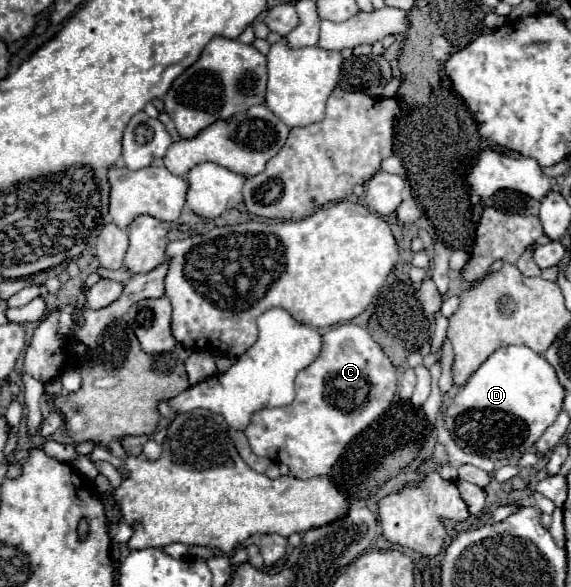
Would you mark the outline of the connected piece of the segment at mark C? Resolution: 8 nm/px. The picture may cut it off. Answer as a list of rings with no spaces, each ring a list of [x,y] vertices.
[[[338,324],[324,332],[320,356],[296,376],[296,398],[284,408],[262,408],[252,414],[252,420],[244,434],[250,440],[256,456],[266,456],[272,462],[284,462],[290,466],[290,474],[296,478],[314,478],[330,474],[344,448],[364,428],[368,428],[392,402],[396,394],[396,368],[372,340],[370,332],[356,324]]]

